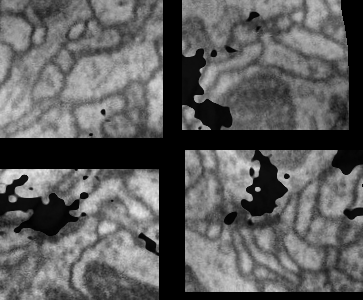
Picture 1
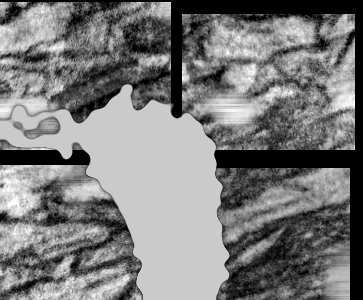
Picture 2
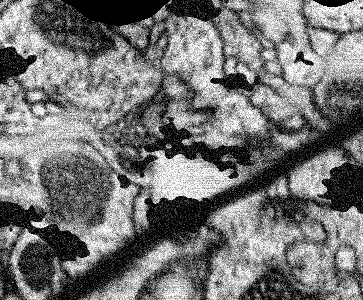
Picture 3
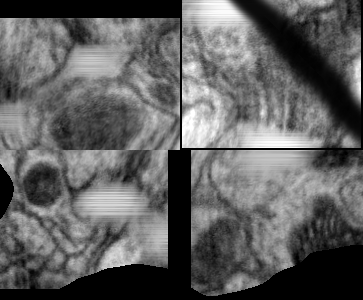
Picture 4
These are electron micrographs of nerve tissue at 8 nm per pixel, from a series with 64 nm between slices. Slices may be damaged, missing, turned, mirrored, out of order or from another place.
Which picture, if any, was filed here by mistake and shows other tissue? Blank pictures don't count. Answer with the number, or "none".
2

